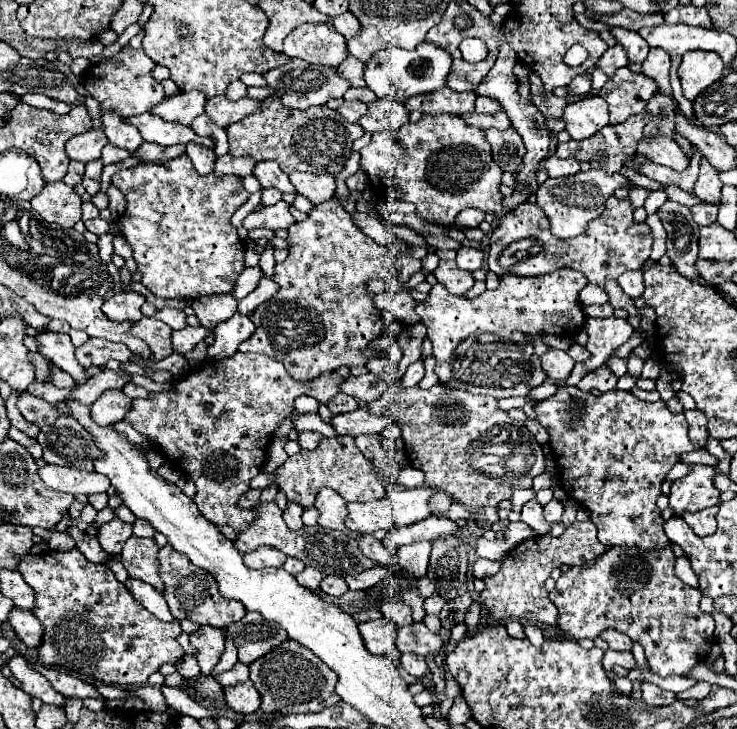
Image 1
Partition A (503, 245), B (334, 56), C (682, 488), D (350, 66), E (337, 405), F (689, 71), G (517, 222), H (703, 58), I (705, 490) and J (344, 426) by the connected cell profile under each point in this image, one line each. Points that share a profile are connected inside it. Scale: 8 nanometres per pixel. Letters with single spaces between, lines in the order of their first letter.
A G
B
C I
D
E
F H
J

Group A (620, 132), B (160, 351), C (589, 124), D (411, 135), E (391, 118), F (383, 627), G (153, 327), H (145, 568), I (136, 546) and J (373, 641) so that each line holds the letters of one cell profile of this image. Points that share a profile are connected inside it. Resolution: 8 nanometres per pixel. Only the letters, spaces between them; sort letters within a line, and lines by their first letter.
A
B G
C
D
E
F J
H I

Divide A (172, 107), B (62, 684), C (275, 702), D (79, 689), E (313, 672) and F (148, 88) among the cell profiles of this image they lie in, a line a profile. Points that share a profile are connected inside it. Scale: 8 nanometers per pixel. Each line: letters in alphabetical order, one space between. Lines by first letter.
A
B D
C E
F

